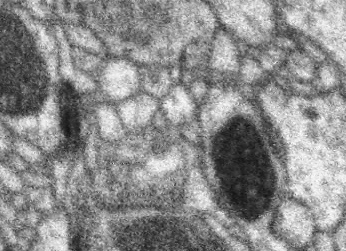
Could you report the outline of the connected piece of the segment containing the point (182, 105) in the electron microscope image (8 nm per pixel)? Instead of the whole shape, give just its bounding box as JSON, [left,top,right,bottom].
[158,80,198,130]

